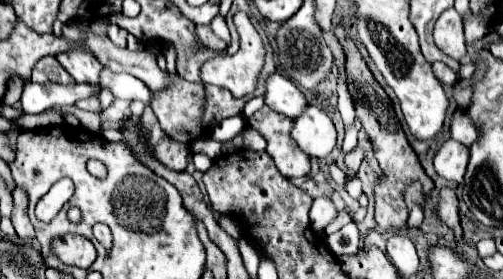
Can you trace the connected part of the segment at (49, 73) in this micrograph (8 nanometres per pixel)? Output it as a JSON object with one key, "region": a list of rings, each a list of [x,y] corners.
{"region":[[[44,57],[36,63],[36,67],[32,69],[32,77],[30,77],[32,83],[62,83],[62,85],[68,85],[68,83],[74,83],[74,79],[60,67],[58,59],[56,57]]]}

